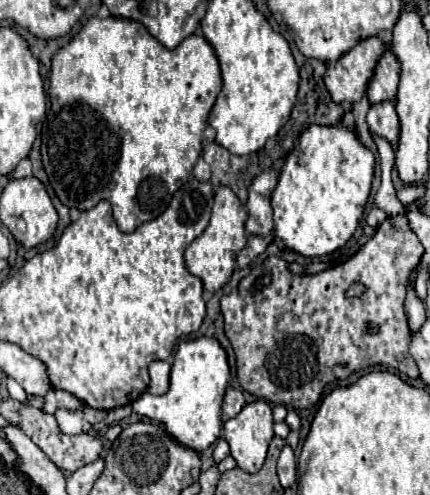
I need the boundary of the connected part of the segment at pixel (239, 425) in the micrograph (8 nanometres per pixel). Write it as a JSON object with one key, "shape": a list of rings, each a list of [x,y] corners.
{"shape":[[[253,401],[241,409],[239,415],[225,423],[225,439],[231,447],[231,455],[235,457],[237,465],[247,473],[257,473],[265,461],[269,441],[273,439],[273,415],[267,401]]]}

